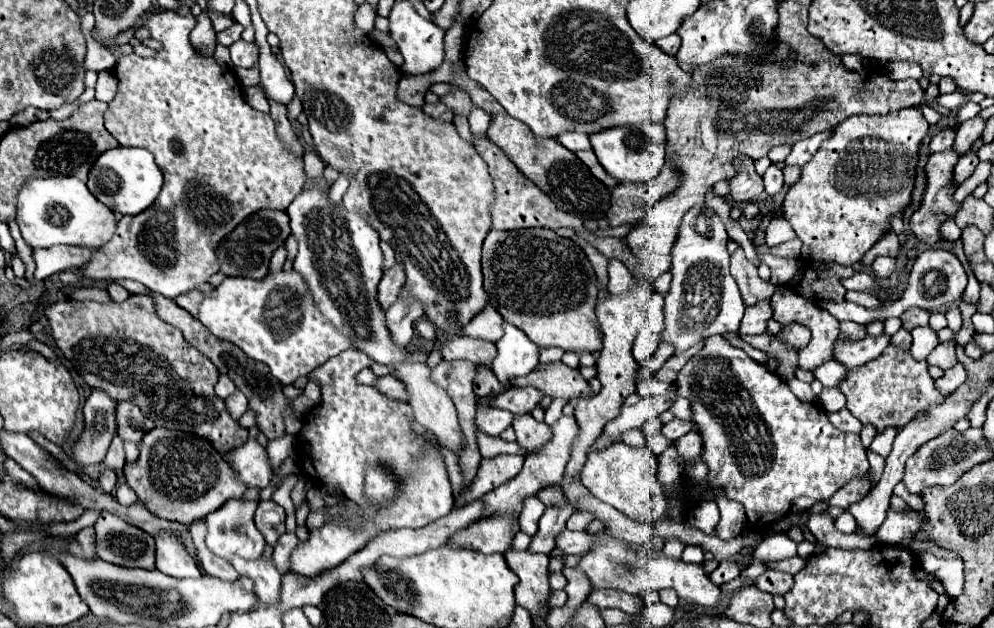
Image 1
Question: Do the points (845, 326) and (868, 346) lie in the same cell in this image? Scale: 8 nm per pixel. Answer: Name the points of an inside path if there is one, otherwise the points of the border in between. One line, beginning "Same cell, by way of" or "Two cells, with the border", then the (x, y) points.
Two cells, with the border (841, 334), (844, 334), (847, 338), (850, 338), (850, 340), (860, 340), (860, 338), (864, 338), (864, 336), (868, 335)

